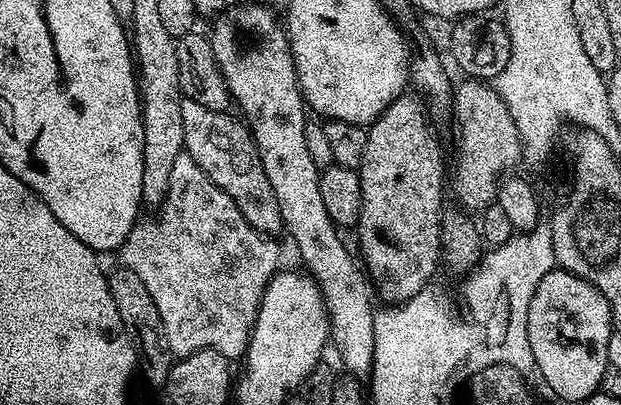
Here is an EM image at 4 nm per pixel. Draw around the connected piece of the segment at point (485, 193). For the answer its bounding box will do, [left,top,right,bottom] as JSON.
[453,78,521,210]

